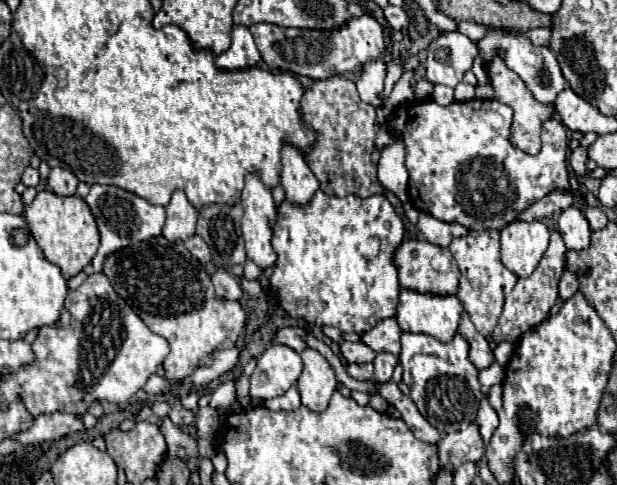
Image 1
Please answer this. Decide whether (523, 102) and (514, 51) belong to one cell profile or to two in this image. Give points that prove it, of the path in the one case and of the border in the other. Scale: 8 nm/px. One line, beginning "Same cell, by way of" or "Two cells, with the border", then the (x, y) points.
Two cells, with the border (495, 56), (498, 49), (502, 49), (504, 51), (505, 64), (521, 77), (521, 80), (531, 90), (533, 96), (543, 104)

